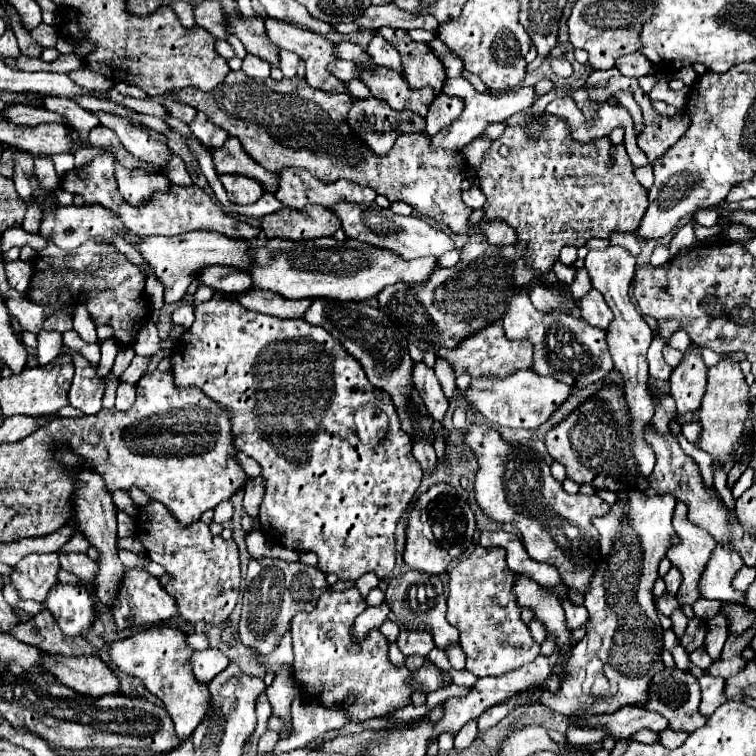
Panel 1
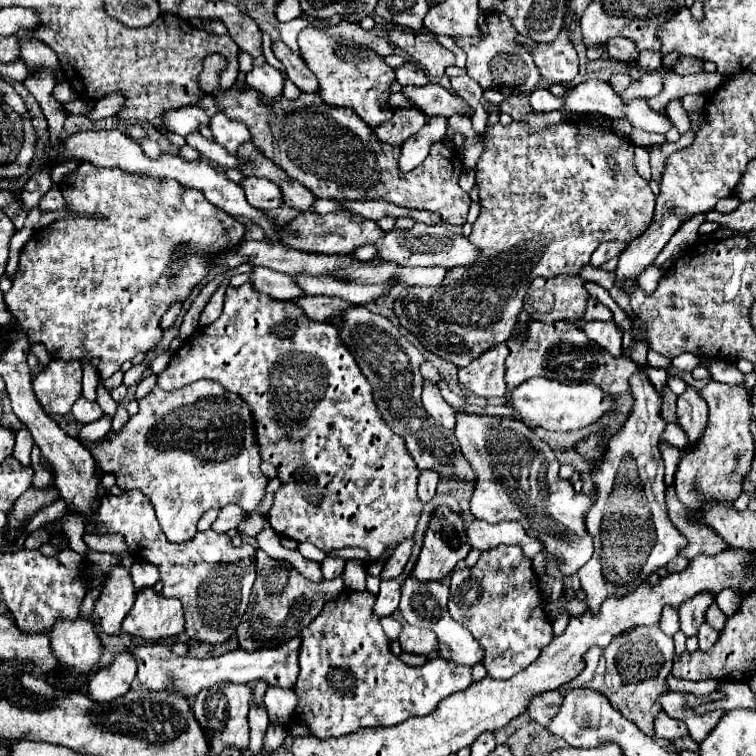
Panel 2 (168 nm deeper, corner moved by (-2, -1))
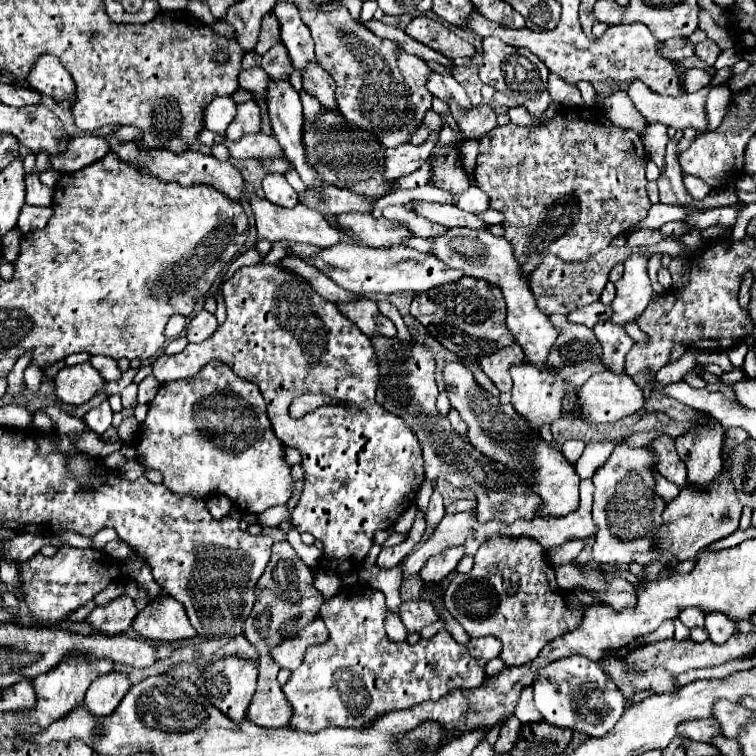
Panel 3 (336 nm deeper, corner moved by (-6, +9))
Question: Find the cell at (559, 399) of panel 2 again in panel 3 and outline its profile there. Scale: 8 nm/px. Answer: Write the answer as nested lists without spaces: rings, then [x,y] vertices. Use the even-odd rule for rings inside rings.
[[[595,373],[585,385],[581,385],[581,409],[585,409],[585,413],[577,413],[577,417],[581,417],[587,423],[615,423],[623,417],[637,413],[643,407],[643,403],[645,393],[639,385],[635,385],[635,381],[629,375]]]

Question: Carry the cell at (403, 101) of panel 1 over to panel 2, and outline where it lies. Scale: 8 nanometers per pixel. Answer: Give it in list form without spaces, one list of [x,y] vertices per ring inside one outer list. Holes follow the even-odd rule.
[[[429,83],[423,87],[415,87],[415,85],[407,85],[401,91],[411,103],[417,105],[419,111],[423,111],[427,117],[431,115],[445,115],[451,117],[453,113],[473,113],[471,107],[467,107],[467,103],[457,97],[455,93],[449,93],[445,87]]]

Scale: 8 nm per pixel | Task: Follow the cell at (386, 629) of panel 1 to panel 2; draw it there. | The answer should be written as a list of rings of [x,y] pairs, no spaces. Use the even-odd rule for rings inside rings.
[[[385,617],[381,619],[381,625],[383,625],[383,631],[387,633],[389,639],[399,639],[399,633],[401,633],[401,623],[395,619],[395,617]]]

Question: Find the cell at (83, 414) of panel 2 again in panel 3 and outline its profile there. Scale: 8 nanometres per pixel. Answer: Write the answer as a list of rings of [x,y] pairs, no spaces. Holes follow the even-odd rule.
[[[103,401],[99,407],[91,409],[91,411],[85,415],[85,423],[87,423],[97,435],[103,435],[103,433],[111,427],[111,417],[113,417],[113,411],[111,411],[109,403]]]

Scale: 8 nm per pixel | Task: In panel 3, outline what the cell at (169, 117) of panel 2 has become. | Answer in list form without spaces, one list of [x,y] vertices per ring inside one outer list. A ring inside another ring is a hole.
[[[217,97],[205,109],[205,119],[203,119],[205,127],[223,135],[227,125],[235,119],[235,113],[237,113],[237,103],[233,101],[233,97]]]

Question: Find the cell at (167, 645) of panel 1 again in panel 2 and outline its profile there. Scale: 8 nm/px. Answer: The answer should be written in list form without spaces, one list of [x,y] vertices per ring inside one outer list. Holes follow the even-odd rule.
[[[123,649],[115,655],[113,663],[109,667],[99,669],[93,679],[89,679],[89,697],[93,701],[105,703],[119,695],[125,695],[129,691],[129,683],[133,681],[137,673],[137,659],[131,653],[131,649]]]

